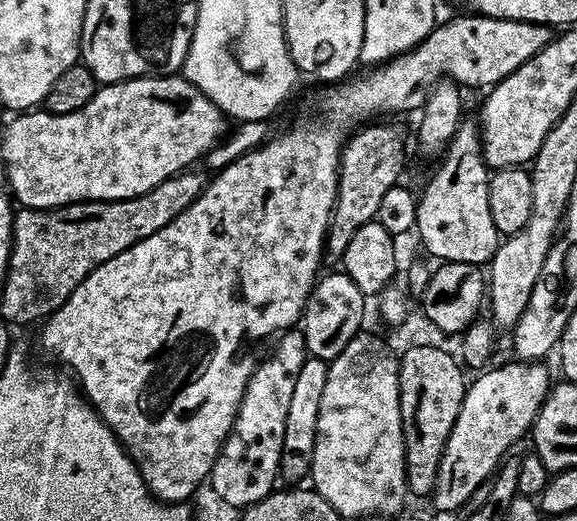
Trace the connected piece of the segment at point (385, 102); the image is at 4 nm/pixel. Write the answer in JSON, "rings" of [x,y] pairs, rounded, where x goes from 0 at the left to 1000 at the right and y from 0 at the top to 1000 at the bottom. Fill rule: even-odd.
{"rings":[[[815,31],[821,33],[787,33],[782,40],[769,42],[768,48],[766,42],[754,46],[752,58],[719,94],[681,109],[660,129],[643,131],[636,138],[641,140],[636,148],[608,146],[605,152],[567,161],[560,169],[565,173],[548,180],[544,196],[490,255],[477,253],[447,284],[416,298],[402,313],[376,326],[369,334],[371,340],[366,338],[359,345],[357,365],[345,374],[340,390],[333,390],[333,397],[312,405],[312,413],[305,413],[305,420],[298,420],[298,428],[277,436],[277,443],[256,451],[256,459],[243,459],[229,474],[208,482],[208,489],[187,497],[187,505],[159,518],[139,543],[139,551],[132,551],[132,559],[125,559],[125,566],[118,566],[111,583],[78,610],[76,622],[71,626],[71,630],[75,628],[75,666],[94,670],[95,681],[116,701],[113,706],[132,726],[149,768],[163,779],[177,810],[205,837],[206,850],[232,879],[250,927],[276,962],[328,964],[334,956],[340,935],[347,933],[350,921],[362,917],[364,898],[371,894],[388,843],[397,835],[402,812],[409,804],[416,766],[423,758],[437,714],[432,699],[428,702],[412,701],[412,668],[418,666],[419,653],[433,645],[454,647],[459,643],[461,631],[494,635],[518,622],[523,597],[530,589],[530,576],[537,572],[537,562],[544,557],[544,543],[555,530],[551,514],[556,512],[558,501],[562,503],[565,451],[572,438],[572,417],[579,409],[579,386],[586,378],[586,313],[593,305],[593,280],[600,276],[615,246],[614,230],[622,225],[627,236],[634,236],[653,226],[648,225],[653,217],[697,217],[702,209],[730,211],[731,203],[738,200],[738,184],[745,180],[749,167],[768,152],[790,155],[801,167],[816,163],[821,171],[837,169],[835,173],[865,163],[875,148],[887,144],[887,136],[894,136],[903,125],[915,121],[915,113],[927,109],[957,77],[957,56],[951,48],[931,48],[913,40],[889,40],[865,33]]]}

